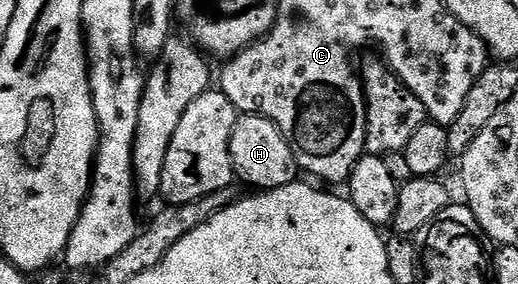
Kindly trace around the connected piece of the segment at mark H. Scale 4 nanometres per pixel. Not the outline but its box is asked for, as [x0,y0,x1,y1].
[229,113,301,191]

